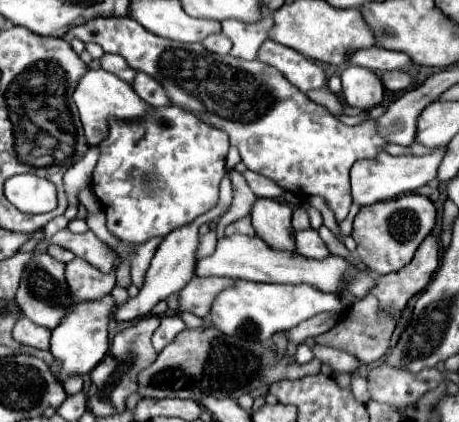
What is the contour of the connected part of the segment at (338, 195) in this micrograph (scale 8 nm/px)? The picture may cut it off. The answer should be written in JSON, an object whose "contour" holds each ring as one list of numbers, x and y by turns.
{"contour":[[129,16,93,18,63,36,67,42,73,38,85,44,95,42,107,54,123,56,133,70,157,78,167,90,171,104,227,132,249,170,267,176,287,192,301,190,307,196,319,194,339,222,351,208,349,168,357,160,375,158,387,146,379,138,379,130,375,130,377,120,365,120,357,126,343,124,325,106,295,90,279,70,259,60,243,62,229,54,211,54,199,42,187,44,155,36]]}

